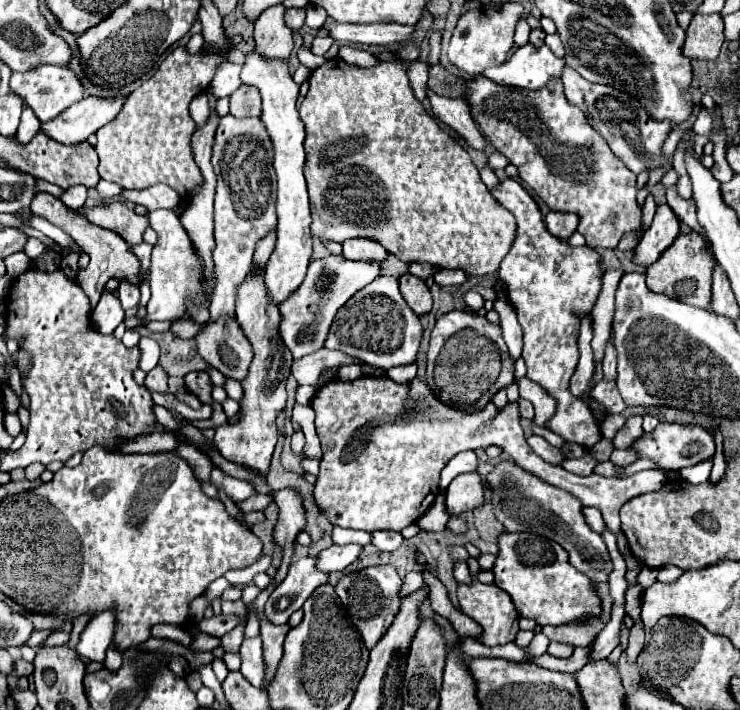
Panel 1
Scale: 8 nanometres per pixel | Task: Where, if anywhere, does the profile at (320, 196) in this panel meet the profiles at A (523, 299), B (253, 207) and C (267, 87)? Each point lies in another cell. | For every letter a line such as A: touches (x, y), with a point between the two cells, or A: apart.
A: touches (516, 225)
B: apart
C: touches (303, 172)

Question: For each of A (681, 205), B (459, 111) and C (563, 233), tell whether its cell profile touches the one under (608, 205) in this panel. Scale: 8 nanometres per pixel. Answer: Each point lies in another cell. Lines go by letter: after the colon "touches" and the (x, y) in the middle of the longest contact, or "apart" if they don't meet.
A: apart
B: touches (475, 122)
C: touches (569, 212)

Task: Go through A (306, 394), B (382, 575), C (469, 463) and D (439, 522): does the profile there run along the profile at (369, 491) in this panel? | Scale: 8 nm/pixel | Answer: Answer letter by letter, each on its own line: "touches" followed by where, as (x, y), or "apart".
A: touches (312, 397)
B: apart
C: touches (447, 463)
D: touches (429, 507)

